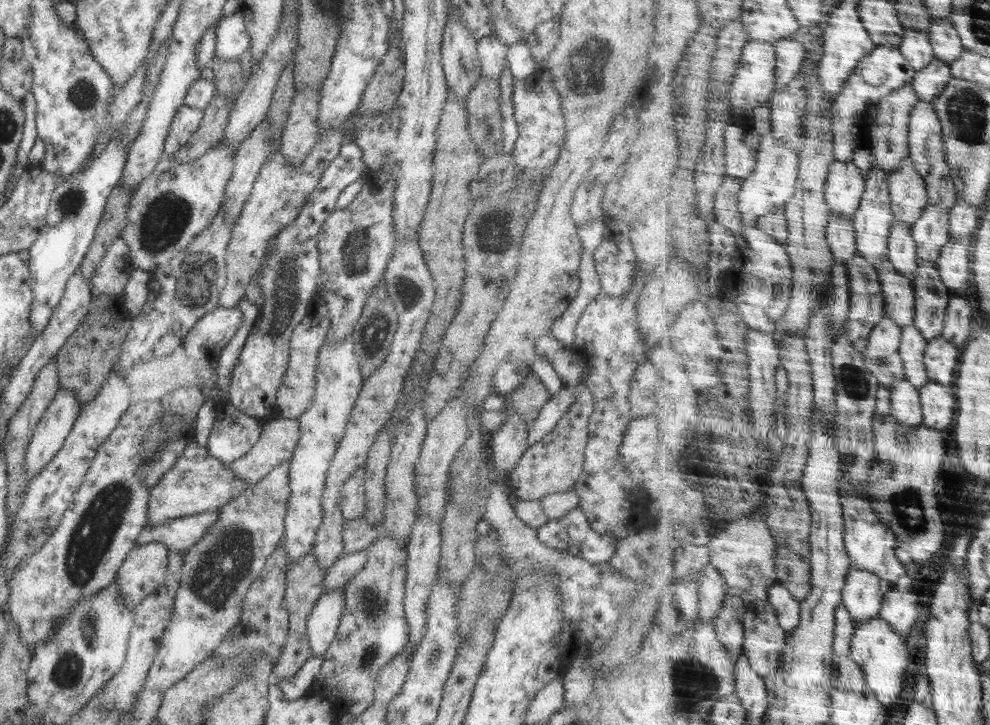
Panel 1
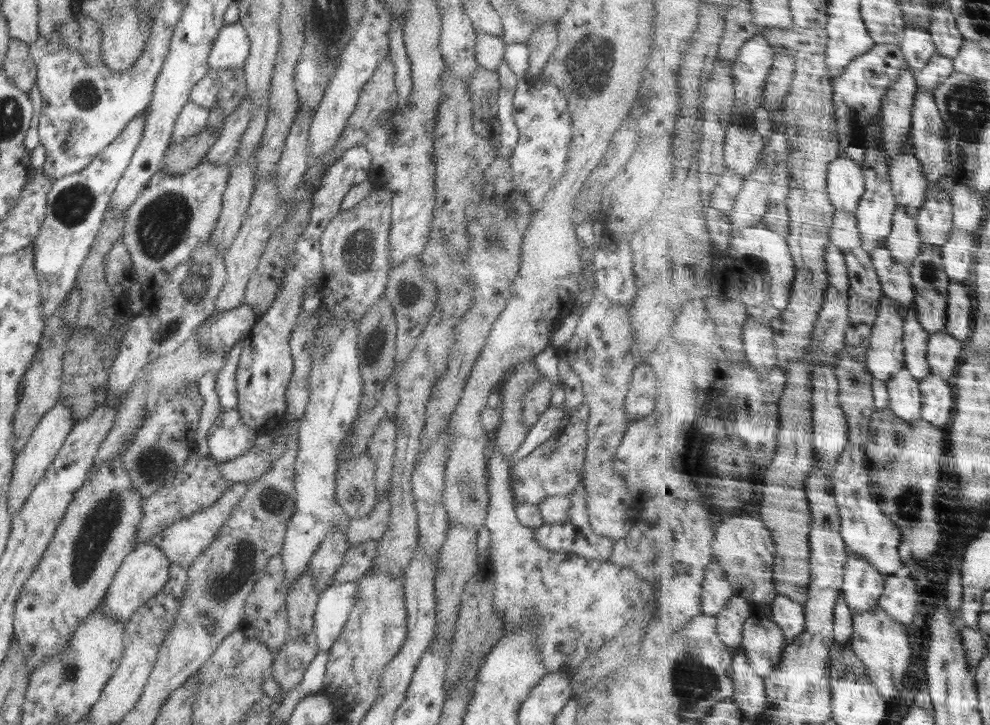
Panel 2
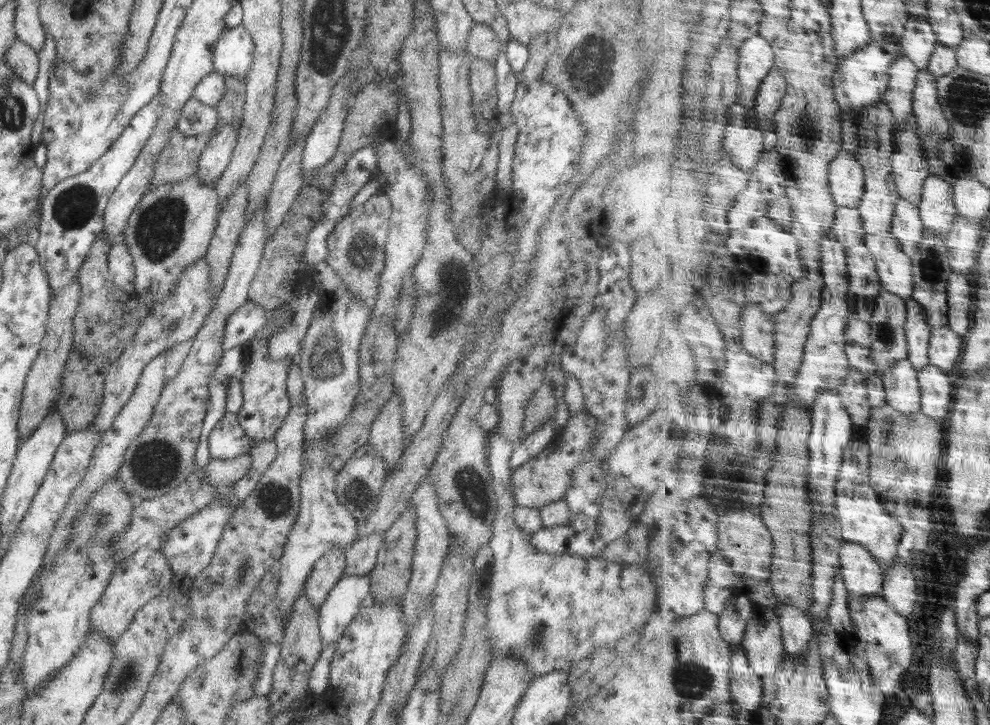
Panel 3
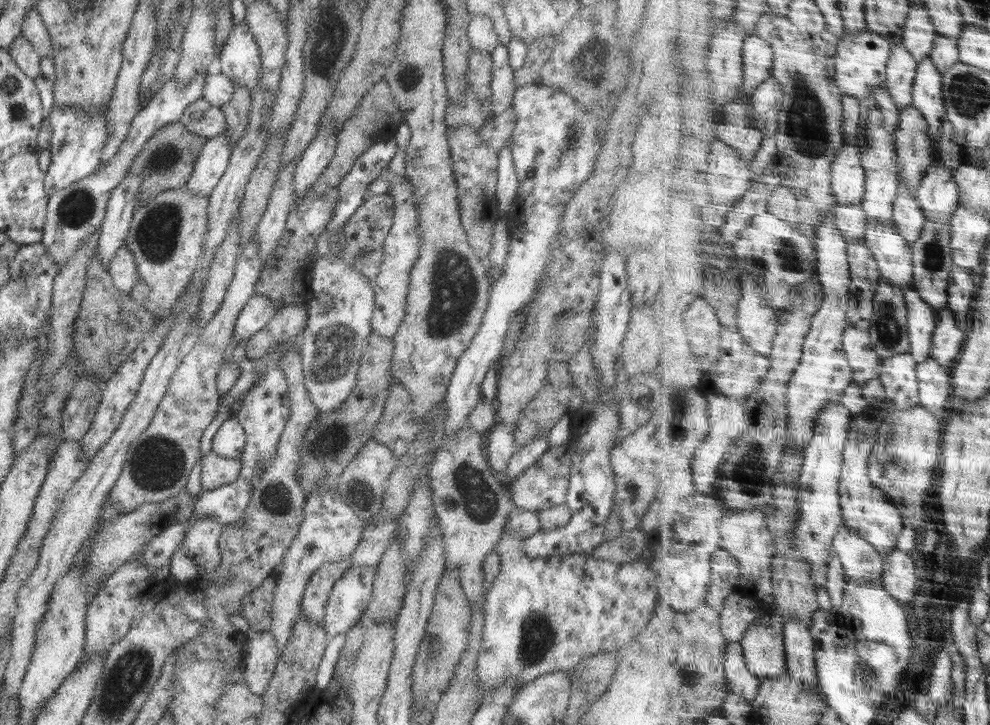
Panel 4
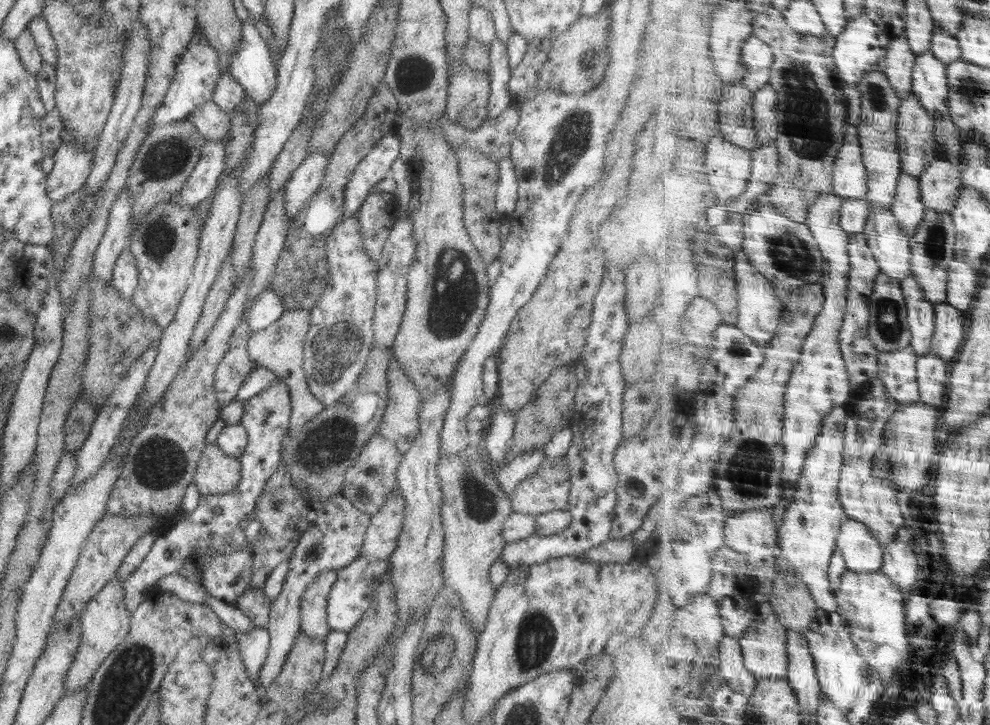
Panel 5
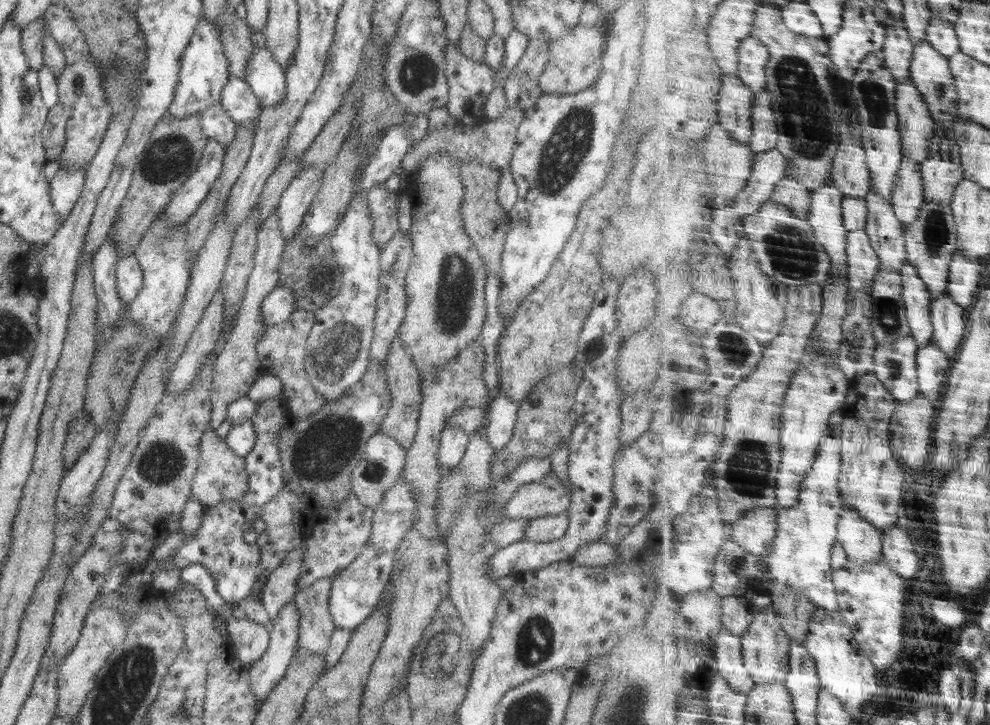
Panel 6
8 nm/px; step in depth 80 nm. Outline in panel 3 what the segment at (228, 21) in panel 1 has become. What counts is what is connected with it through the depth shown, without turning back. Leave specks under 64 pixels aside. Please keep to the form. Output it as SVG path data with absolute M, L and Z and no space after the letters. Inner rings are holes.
M244 26L226 27L214 49L214 71L224 76L245 78L252 64L253 52L252 37Z

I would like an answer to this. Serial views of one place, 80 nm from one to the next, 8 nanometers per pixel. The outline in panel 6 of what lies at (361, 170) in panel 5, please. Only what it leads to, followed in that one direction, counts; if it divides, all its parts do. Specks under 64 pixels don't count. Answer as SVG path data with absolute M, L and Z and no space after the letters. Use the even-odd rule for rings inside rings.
M420 113L412 114L404 122L386 129L374 155L369 158L361 172L361 179L357 184L359 190L367 192L371 187L383 184L392 174L397 174L402 168L402 158L412 143L424 138L427 126L427 113Z

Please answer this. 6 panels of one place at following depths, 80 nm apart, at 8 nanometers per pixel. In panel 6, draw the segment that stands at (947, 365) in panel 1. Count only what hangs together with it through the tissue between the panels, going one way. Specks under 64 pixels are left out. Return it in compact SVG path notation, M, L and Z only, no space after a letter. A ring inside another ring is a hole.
M949 294L933 301L934 343L946 352L960 352L960 344L967 336L966 308L958 304Z

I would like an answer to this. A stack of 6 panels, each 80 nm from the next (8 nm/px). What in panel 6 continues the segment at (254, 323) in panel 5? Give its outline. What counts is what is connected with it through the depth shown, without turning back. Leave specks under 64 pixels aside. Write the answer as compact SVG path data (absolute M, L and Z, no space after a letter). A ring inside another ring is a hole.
M285 286L274 287L261 302L261 316L263 316L263 322L268 325L281 323L287 321L291 317L291 314L298 309L295 306L295 296L291 293L292 288L286 288Z

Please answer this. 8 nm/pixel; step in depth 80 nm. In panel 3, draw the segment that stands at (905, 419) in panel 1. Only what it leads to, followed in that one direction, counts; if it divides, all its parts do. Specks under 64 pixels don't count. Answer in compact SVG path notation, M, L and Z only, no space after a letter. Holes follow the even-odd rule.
M909 358L901 360L882 375L890 405L904 414L918 414L923 410L919 372Z

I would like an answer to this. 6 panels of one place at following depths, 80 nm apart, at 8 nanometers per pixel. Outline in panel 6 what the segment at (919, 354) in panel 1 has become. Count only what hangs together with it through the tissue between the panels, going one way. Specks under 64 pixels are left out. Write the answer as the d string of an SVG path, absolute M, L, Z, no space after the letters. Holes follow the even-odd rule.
M908 260L902 268L904 295L909 310L909 323L913 336L921 348L934 342L935 326L933 321L933 294L919 270Z

